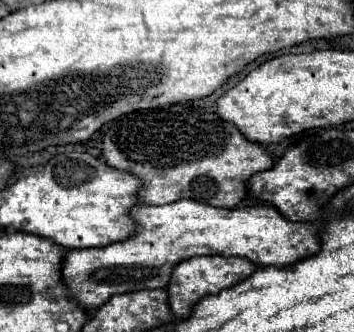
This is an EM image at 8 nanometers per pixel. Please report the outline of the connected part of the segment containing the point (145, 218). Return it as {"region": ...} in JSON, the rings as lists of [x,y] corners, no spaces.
{"region":[[[179,199],[169,205],[139,205],[133,209],[133,219],[137,221],[137,233],[127,241],[113,243],[101,249],[85,249],[85,251],[67,251],[63,261],[63,281],[75,295],[75,299],[85,309],[97,309],[107,303],[117,293],[141,291],[141,289],[165,289],[171,281],[173,267],[185,259],[197,255],[223,255],[223,257],[245,257],[251,259],[255,265],[273,265],[273,267],[287,267],[301,259],[313,257],[321,249],[319,233],[323,231],[319,225],[313,223],[293,223],[285,219],[275,207],[271,205],[251,205],[251,207],[237,207],[237,209],[219,209],[207,203]]]}

